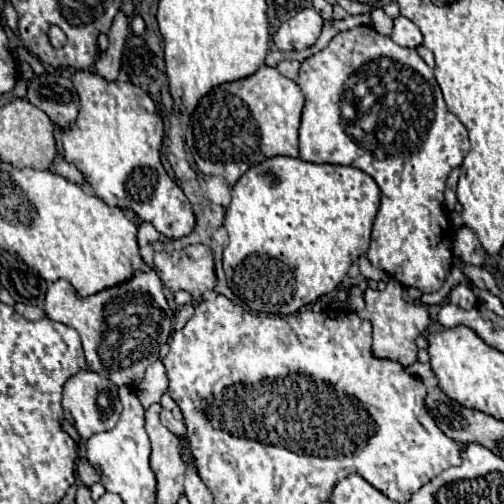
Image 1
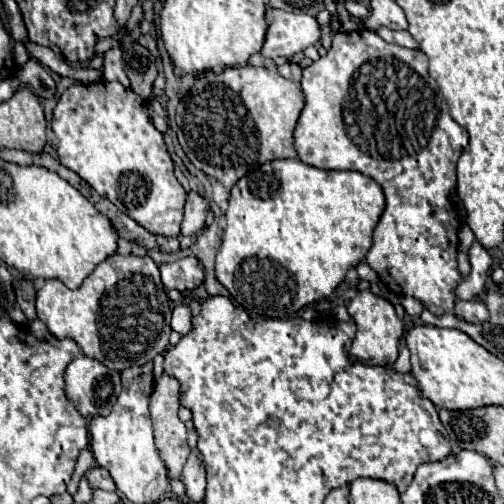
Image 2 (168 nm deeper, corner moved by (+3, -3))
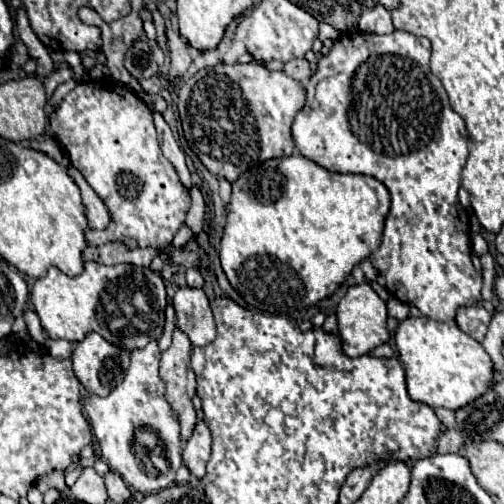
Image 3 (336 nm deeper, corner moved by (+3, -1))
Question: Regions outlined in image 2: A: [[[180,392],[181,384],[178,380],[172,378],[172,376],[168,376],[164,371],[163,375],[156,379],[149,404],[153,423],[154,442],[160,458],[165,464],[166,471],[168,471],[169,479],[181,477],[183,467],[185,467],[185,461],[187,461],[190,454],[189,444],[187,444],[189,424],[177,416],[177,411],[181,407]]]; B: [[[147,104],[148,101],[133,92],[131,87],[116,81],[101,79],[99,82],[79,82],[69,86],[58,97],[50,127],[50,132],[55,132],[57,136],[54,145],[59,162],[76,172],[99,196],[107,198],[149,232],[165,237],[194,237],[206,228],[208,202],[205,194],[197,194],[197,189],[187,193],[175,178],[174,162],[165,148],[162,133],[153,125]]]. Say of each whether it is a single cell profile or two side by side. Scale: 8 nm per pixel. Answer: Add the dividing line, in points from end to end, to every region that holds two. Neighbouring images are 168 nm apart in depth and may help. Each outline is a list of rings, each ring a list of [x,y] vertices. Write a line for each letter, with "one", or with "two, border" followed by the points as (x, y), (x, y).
A: one
B: two, border (187, 193), (183, 204), (183, 217), (180, 221), (180, 234)

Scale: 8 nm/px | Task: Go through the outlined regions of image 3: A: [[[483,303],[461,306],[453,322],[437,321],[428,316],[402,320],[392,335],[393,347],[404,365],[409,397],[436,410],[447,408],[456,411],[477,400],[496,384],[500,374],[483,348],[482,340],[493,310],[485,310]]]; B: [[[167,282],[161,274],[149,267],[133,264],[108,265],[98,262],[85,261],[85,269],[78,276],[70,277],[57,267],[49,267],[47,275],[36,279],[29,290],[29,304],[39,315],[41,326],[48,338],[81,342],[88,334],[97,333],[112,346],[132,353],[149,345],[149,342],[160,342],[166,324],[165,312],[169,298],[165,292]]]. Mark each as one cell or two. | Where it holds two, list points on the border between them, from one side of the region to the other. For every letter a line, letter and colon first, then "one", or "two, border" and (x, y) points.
A: two, border (453, 321), (461, 330), (481, 343)
B: one

